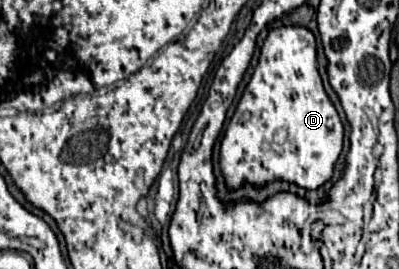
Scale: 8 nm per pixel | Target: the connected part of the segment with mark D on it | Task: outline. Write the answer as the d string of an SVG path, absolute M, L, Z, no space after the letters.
M305 25L271 29L251 81L221 139L221 175L229 191L237 191L245 183L261 189L273 181L297 183L297 187L317 191L333 177L335 163L343 151L343 133L339 113L323 89L317 65L317 41L311 29Z

